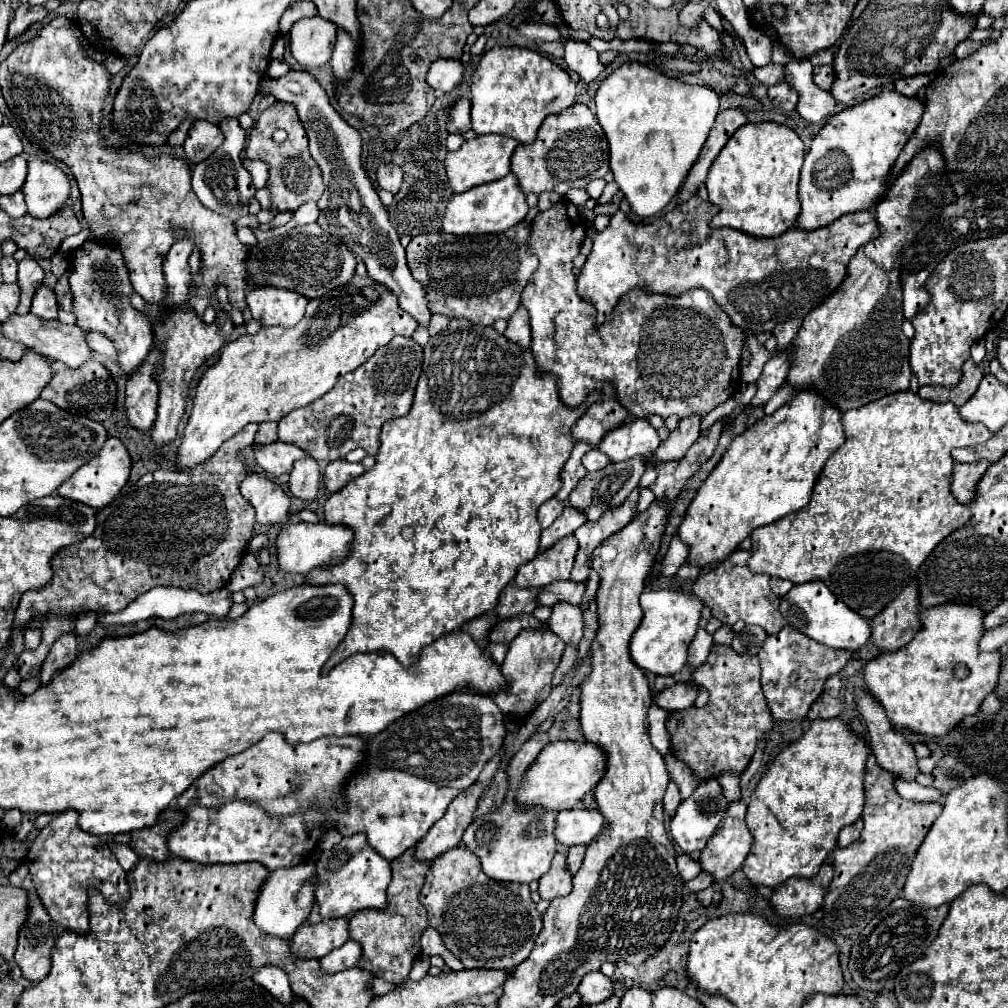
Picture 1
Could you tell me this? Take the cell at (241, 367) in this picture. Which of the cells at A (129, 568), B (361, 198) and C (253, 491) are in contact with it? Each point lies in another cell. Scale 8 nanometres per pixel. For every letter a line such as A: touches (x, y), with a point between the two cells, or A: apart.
A: touches (218, 448)
B: touches (395, 296)
C: apart

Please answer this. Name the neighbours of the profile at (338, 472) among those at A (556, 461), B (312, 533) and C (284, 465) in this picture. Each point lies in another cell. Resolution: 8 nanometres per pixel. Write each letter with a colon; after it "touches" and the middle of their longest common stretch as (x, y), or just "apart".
A: touches (348, 482)
B: apart
C: apart

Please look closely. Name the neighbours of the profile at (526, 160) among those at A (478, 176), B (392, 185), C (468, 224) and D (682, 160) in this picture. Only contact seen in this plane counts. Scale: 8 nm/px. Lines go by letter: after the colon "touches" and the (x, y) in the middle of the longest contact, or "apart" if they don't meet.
A: touches (510, 157)
B: apart
C: touches (518, 183)
D: touches (605, 138)

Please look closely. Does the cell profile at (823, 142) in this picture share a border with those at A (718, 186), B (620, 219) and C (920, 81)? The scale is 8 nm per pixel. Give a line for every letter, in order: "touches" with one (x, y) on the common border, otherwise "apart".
A: touches (798, 214)
B: touches (832, 222)
C: touches (902, 94)

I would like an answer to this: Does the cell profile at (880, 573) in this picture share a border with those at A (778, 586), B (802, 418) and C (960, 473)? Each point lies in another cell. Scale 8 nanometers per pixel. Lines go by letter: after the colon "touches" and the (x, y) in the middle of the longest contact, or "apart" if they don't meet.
A: touches (783, 579)
B: touches (814, 484)
C: touches (950, 490)

